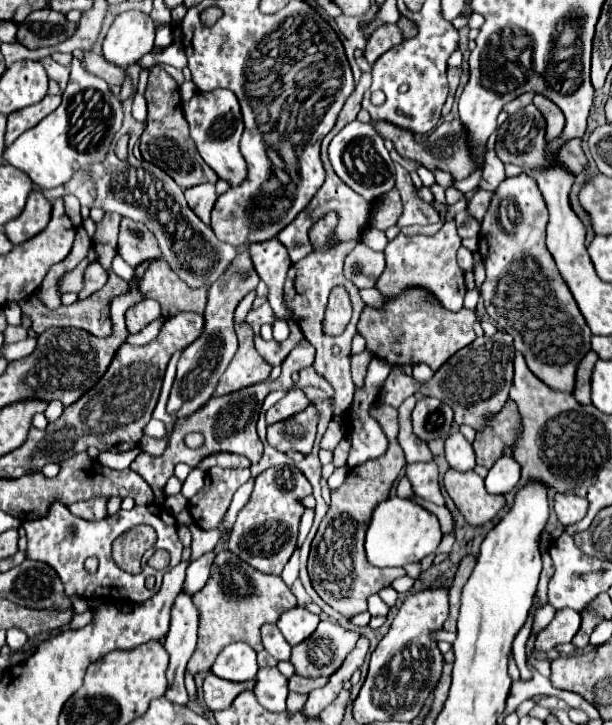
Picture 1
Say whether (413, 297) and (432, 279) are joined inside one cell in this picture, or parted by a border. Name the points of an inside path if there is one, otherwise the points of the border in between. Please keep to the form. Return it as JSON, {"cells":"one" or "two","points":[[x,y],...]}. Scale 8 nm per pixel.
{"cells":"two","points":[[385,297],[399,294],[402,290],[407,290],[411,287],[421,286],[435,294],[444,308],[457,312],[463,307]]}

